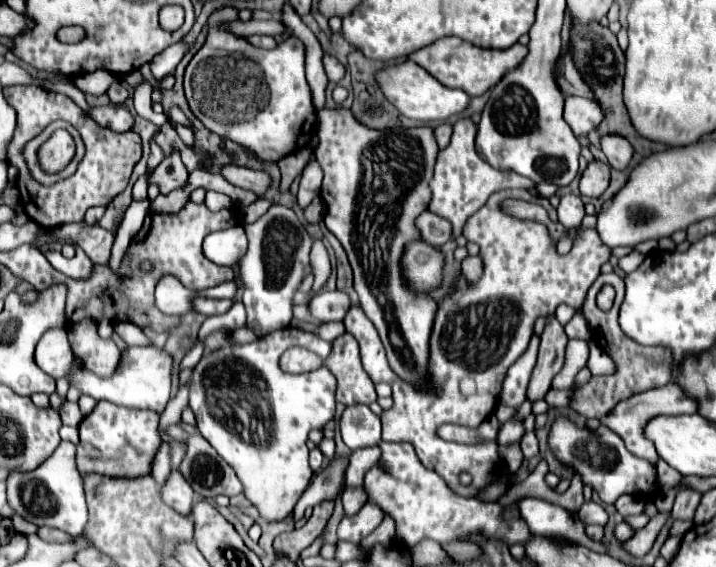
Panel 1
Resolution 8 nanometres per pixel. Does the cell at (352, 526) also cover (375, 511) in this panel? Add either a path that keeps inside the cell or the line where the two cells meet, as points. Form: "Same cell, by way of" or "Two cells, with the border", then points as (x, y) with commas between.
Same cell, by way of (363, 521)

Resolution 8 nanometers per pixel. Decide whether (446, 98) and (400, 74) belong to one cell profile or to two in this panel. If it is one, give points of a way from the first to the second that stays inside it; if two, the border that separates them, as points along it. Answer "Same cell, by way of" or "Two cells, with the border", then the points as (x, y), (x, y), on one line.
Same cell, by way of (423, 88)

